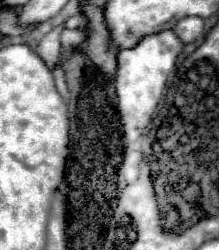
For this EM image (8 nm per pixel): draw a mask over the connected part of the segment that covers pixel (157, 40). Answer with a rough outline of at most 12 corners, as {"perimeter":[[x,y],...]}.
{"perimeter":[[173,29],[119,51],[125,139],[145,133],[183,43]]}

